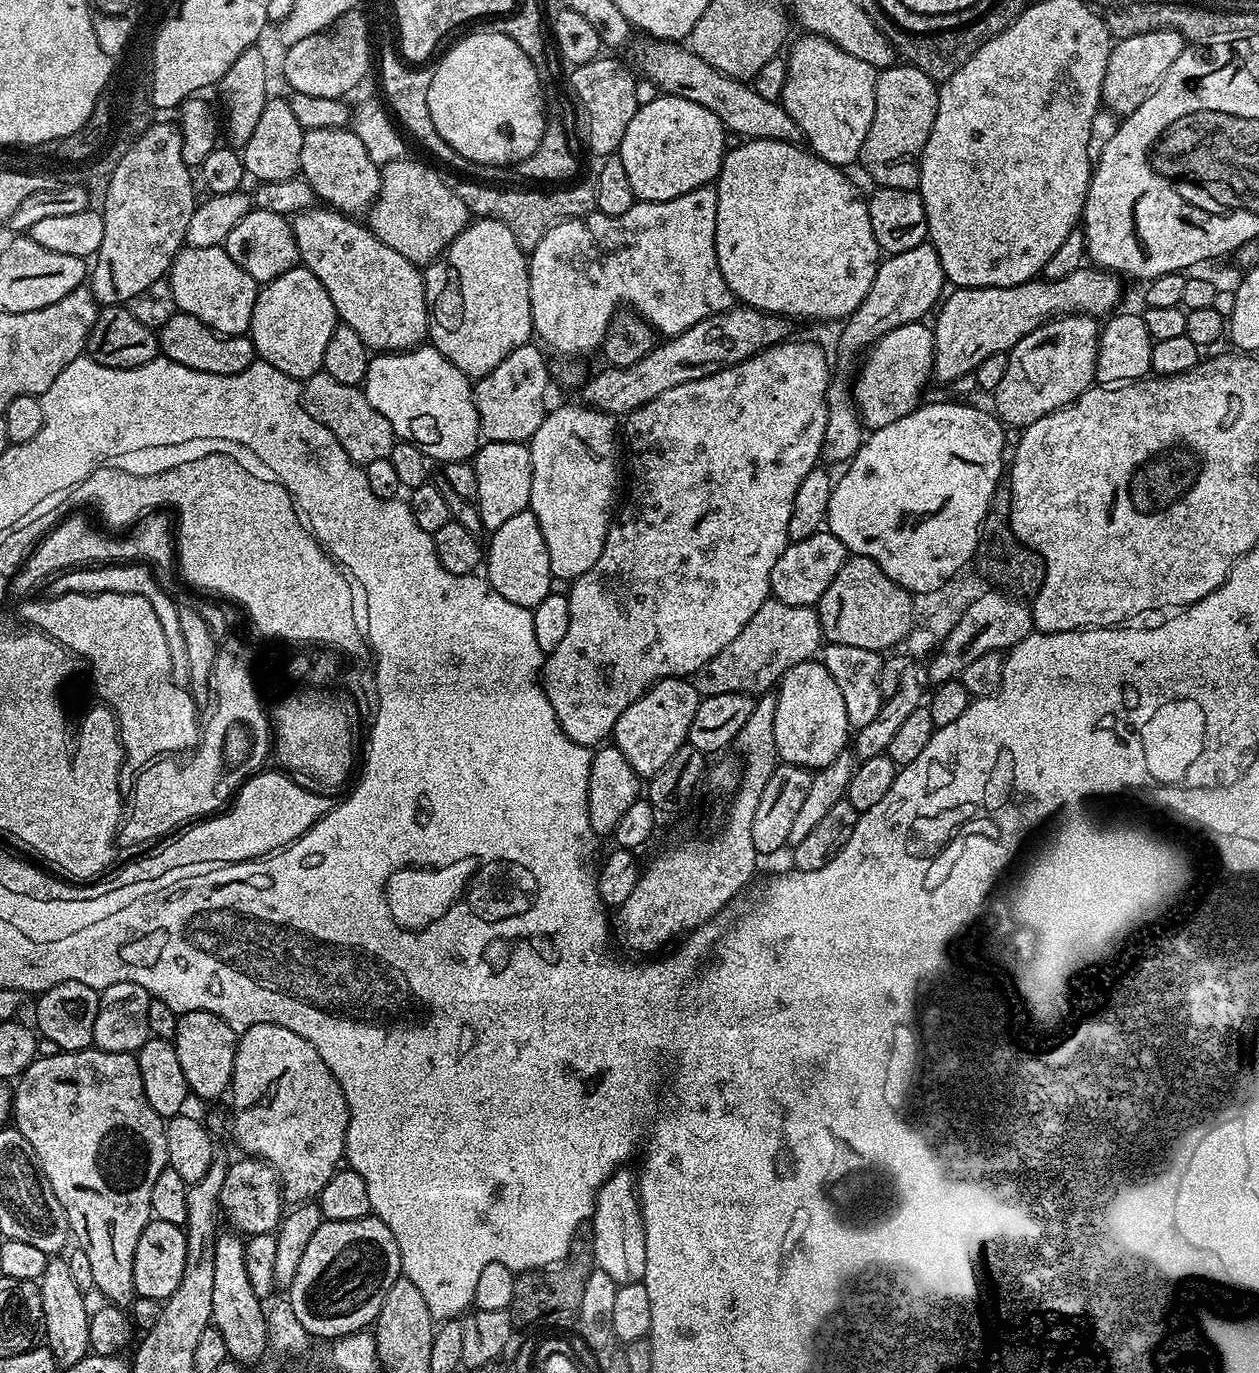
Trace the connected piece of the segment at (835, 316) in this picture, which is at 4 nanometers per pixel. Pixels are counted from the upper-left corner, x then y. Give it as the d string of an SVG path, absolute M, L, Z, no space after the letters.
M745 139L737 148L729 147L725 151L720 174L714 181L718 194L716 261L718 270L722 270L722 278L726 278L726 286L741 305L794 320L796 318L798 320L837 320L840 322L851 316L854 310L858 310L862 298L866 298L866 294L870 294L870 286L874 282L876 266L882 259L882 253L874 238L874 230L870 230L867 199L863 195L860 197L859 190L840 172L843 171L837 165L826 162L807 147L800 144L787 144L781 140Z

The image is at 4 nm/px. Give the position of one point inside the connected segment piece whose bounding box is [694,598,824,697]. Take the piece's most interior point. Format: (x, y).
(778, 637)

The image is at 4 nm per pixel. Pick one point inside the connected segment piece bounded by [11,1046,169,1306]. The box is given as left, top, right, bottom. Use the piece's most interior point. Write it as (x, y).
(101, 1145)

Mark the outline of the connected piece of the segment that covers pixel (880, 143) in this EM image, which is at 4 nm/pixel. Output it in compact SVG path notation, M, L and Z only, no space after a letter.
M907 62L885 68L877 75L874 122L870 122L870 134L866 134L859 159L873 185L911 192L919 189L920 155L926 138L930 138L930 130L934 130L939 97L937 81Z

